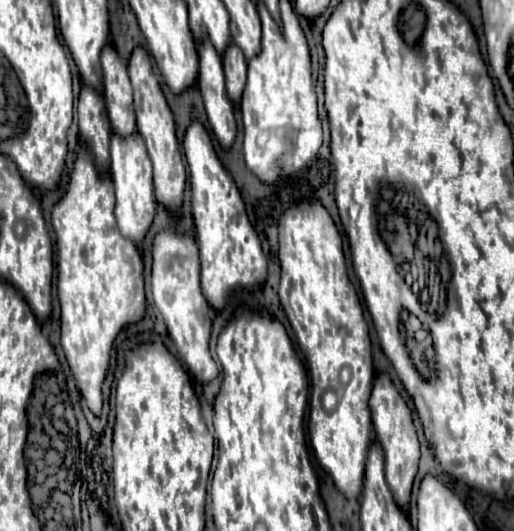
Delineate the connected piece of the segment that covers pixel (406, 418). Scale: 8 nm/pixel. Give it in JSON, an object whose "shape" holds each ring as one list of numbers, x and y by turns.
{"shape":[[379,375,373,385,373,393,369,399,371,405,371,415,373,415,373,427,377,433,377,441,383,447,385,453,385,479,387,485,393,493,395,503,405,511,411,499,411,487,413,479,417,473,417,463,419,463,419,441,415,427,411,423,411,411,407,403,401,399,399,391,393,387,391,379,387,375]]}

